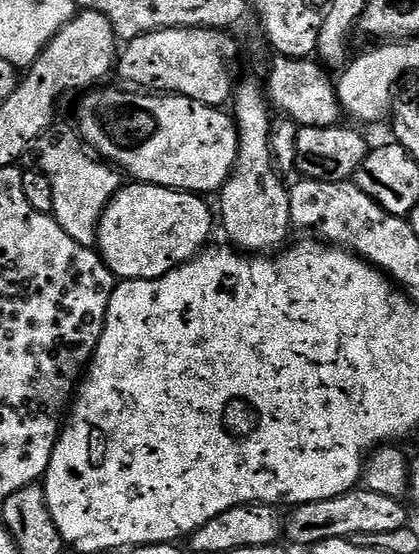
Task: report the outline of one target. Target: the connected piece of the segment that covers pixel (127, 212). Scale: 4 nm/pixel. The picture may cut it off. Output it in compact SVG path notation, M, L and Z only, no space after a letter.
M130 181L122 185L117 195L107 204L97 229L95 247L105 267L117 280L147 280L171 272L177 266L190 262L196 254L206 249L209 233L215 230L215 214L209 211L204 197L166 186L153 186L150 182Z

